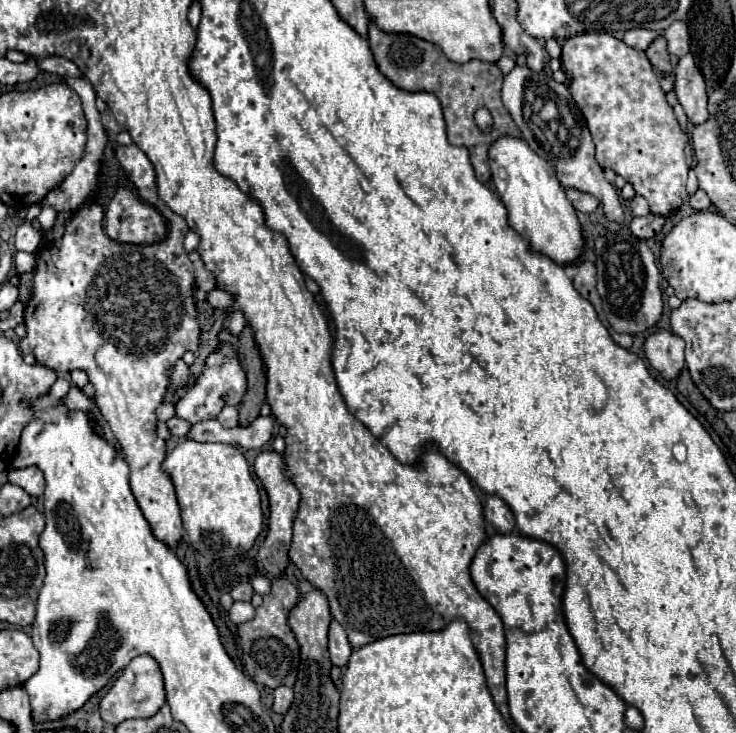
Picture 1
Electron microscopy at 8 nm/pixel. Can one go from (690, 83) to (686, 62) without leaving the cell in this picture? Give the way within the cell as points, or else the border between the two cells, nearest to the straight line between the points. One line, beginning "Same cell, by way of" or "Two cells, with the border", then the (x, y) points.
Same cell, by way of (693, 84)

